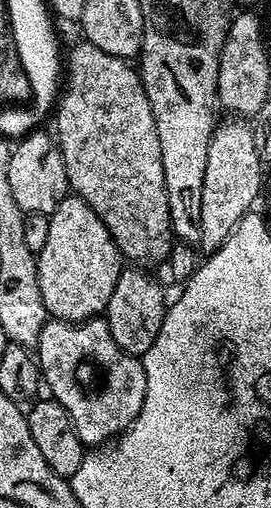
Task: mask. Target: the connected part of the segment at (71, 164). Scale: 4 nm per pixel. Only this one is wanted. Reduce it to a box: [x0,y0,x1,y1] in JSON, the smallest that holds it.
[55,41,175,265]

